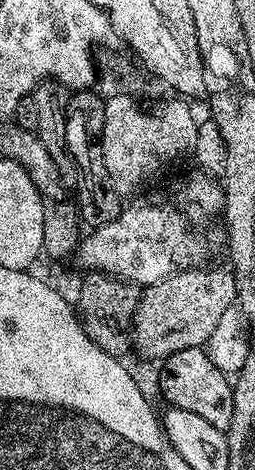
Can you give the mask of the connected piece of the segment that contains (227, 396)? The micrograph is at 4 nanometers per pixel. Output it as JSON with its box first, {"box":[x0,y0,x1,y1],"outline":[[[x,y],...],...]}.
{"box":[160,348,233,430],"outline":[[[204,348],[175,351],[160,362],[161,393],[169,400],[174,409],[191,411],[201,418],[207,419],[211,427],[228,430],[233,410],[233,387],[230,378],[215,363],[211,363],[208,352]]]}

